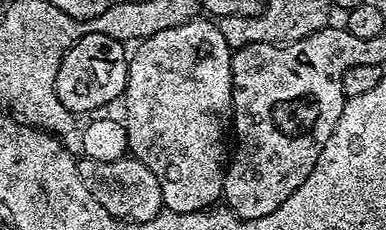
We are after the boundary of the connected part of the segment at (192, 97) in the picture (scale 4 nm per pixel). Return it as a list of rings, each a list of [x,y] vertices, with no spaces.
[[[193,19],[187,21],[186,23],[182,23],[178,27],[166,27],[166,31],[158,31],[158,35],[150,35],[149,37],[143,38],[143,40],[141,40],[139,44],[137,44],[135,48],[131,50],[128,59],[128,78],[126,79],[126,87],[124,88],[124,95],[122,98],[122,106],[124,105],[124,113],[126,116],[128,116],[128,129],[116,117],[100,117],[104,115],[96,115],[91,118],[91,120],[93,119],[93,121],[90,122],[89,125],[86,126],[85,129],[82,130],[80,133],[80,145],[82,148],[84,148],[84,150],[82,150],[82,153],[85,157],[89,157],[90,159],[98,159],[102,163],[110,163],[114,159],[122,159],[124,156],[126,156],[127,153],[129,153],[131,154],[131,156],[137,157],[137,159],[142,162],[146,167],[150,167],[150,171],[154,171],[154,179],[158,179],[158,187],[162,187],[162,199],[164,200],[164,209],[167,210],[167,212],[169,213],[193,213],[194,211],[198,211],[199,209],[207,209],[209,207],[215,206],[217,202],[219,202],[221,198],[223,198],[224,195],[224,171],[226,168],[226,153],[224,157],[224,140],[226,140],[227,137],[229,140],[230,137],[230,122],[232,119],[232,55],[234,50],[231,45],[228,45],[226,41],[226,35],[222,35],[220,26],[215,20],[200,20],[201,19]]]

